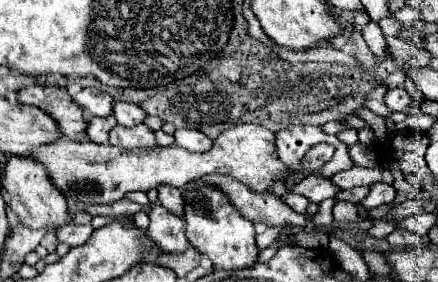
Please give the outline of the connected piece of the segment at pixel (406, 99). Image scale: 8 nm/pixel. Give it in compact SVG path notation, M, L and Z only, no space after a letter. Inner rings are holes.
M396 87L396 89L388 89L388 93L384 97L384 103L390 111L408 111L414 101L412 101L412 97L406 89Z

